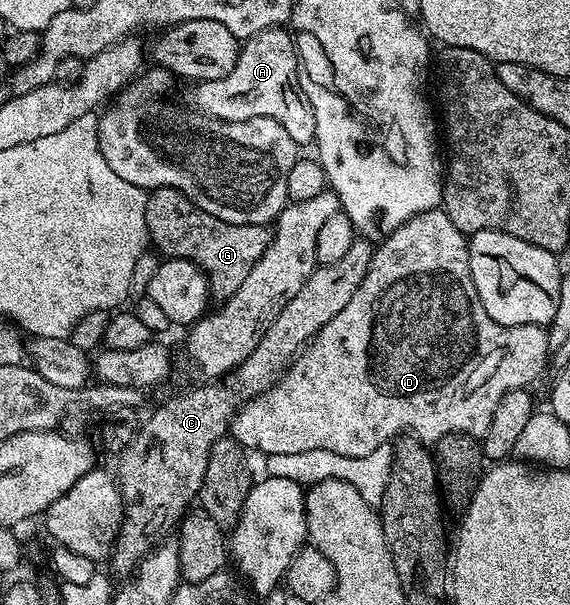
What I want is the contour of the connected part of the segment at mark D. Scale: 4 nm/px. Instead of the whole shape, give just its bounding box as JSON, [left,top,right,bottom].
[229,208,552,457]

